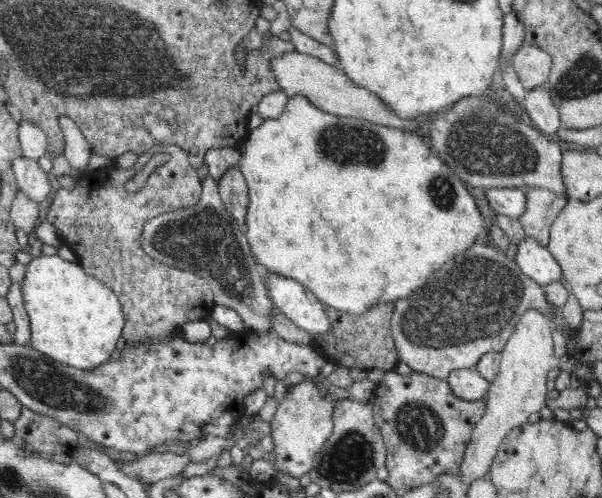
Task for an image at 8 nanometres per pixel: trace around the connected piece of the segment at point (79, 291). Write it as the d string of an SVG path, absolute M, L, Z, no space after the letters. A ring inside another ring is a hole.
M42 254L32 258L25 271L22 297L28 319L30 319L32 349L76 369L95 368L110 360L110 355L116 349L116 341L125 324L122 306L108 286L86 273L79 265L76 265L76 262L64 260L58 254Z

